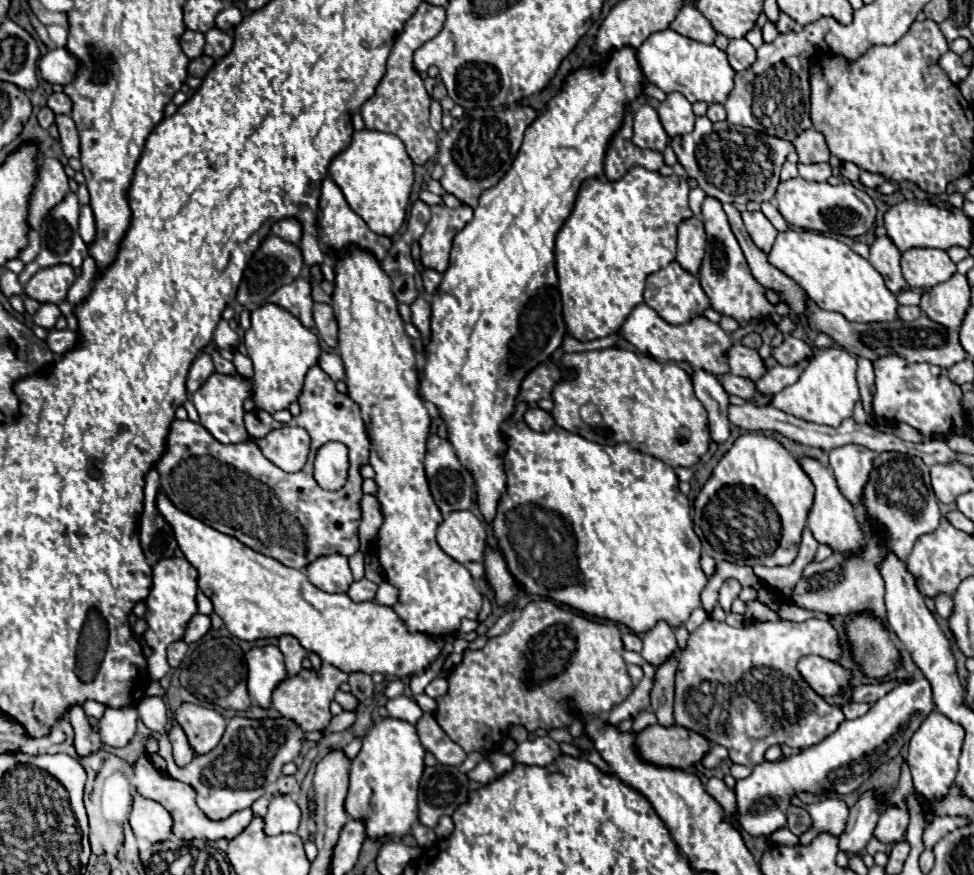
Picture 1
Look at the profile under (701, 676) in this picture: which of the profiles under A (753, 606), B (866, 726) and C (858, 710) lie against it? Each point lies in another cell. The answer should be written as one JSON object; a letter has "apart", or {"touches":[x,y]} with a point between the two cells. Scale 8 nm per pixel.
{"A":{"touches":[763,620]},"B":{"touches":[823,738]},"C":{"touches":[842,712]}}

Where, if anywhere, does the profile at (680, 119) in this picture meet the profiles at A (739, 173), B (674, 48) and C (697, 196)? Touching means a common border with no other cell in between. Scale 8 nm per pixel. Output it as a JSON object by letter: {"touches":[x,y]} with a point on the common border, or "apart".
{"A":{"touches":[686,133]},"B":{"touches":[682,94]},"C":"apart"}

